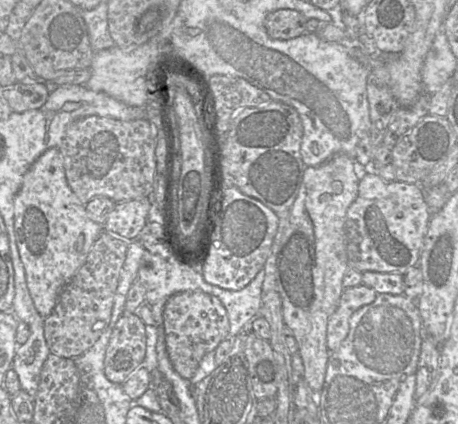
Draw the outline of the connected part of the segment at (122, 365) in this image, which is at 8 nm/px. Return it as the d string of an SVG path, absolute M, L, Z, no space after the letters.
M125 311L117 321L105 352L107 379L122 384L142 363L146 355L146 324L134 313Z

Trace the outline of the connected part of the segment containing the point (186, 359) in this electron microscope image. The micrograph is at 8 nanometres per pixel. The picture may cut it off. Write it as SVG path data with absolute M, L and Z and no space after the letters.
M184 291L166 301L162 327L166 351L174 370L182 378L190 380L204 355L214 351L221 341L228 338L230 323L219 298L202 291Z

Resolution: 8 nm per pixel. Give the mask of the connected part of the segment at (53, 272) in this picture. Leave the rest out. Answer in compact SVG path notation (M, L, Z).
M58 148L46 150L24 175L22 186L14 198L14 229L27 287L36 310L45 319L52 313L63 287L85 263L94 242L104 231L103 225L88 217L85 205L70 188Z

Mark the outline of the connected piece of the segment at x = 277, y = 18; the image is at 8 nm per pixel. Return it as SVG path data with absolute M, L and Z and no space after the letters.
M280 9L270 13L264 22L269 37L275 40L290 40L305 33L307 18L300 12Z

